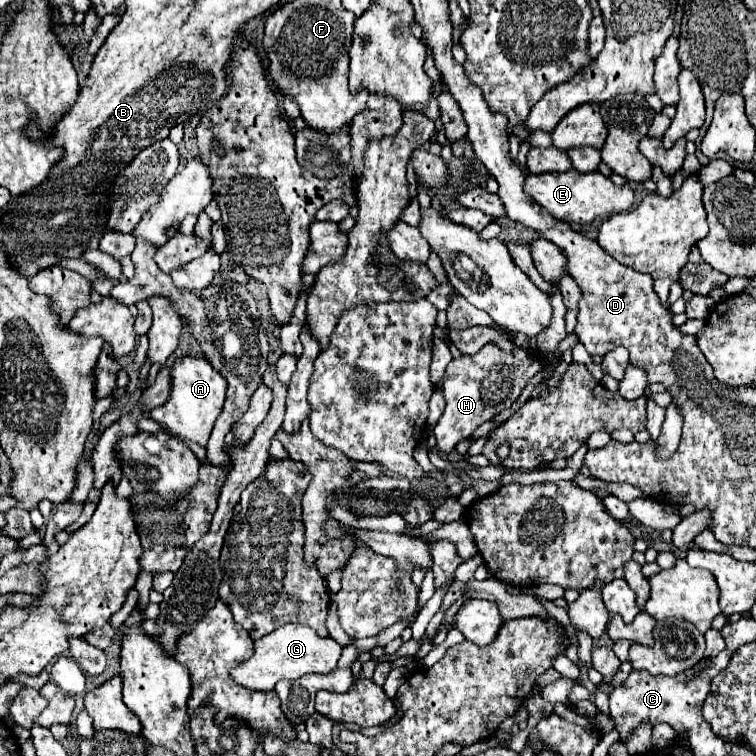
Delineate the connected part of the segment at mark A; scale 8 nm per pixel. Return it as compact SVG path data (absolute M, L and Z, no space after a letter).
M183 356L171 368L171 396L165 404L153 408L149 416L169 428L171 434L193 440L201 446L207 446L209 434L217 416L225 404L227 382L225 378L211 366L205 356Z

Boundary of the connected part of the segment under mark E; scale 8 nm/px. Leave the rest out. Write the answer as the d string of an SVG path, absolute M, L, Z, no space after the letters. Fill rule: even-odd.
M575 168L561 174L539 174L525 178L525 192L535 198L539 206L543 206L551 216L567 222L567 224L587 224L597 216L627 212L633 206L633 188L629 184L615 186L607 176L599 170L581 174Z

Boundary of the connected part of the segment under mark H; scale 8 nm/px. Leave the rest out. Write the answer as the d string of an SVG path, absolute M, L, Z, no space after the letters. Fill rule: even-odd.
M485 344L473 356L453 358L445 368L443 378L443 396L445 396L445 412L433 428L437 436L437 450L449 454L455 450L459 440L465 440L473 434L473 430L503 410L507 410L523 392L527 382L543 370L543 362L539 362L539 354L527 352L523 348L515 348L513 352L503 352L497 344Z

